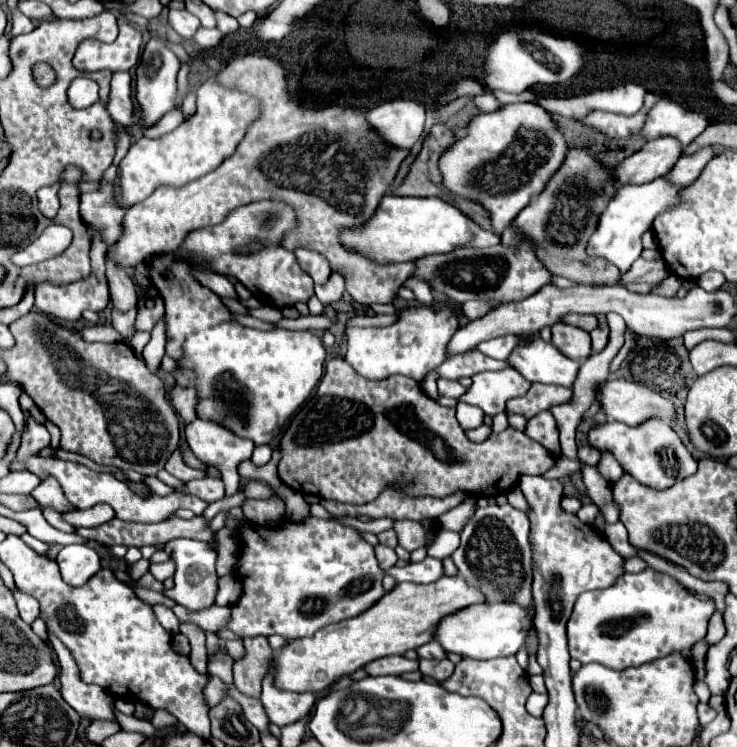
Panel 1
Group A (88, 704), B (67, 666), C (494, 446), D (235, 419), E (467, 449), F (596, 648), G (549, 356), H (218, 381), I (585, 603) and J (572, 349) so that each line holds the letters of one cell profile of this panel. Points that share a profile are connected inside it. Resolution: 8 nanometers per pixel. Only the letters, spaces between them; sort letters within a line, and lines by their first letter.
A B
C E
D H
F I
G
J

